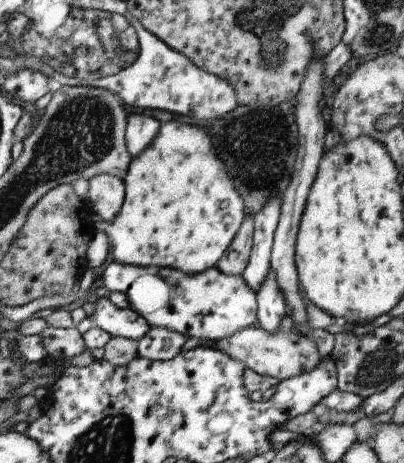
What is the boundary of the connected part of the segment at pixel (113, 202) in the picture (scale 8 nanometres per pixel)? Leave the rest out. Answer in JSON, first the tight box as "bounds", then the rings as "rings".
{"bounds":[88,174,125,221],"rings":[[[101,174],[89,181],[88,202],[95,214],[113,221],[125,203],[125,181],[111,174]]]}

